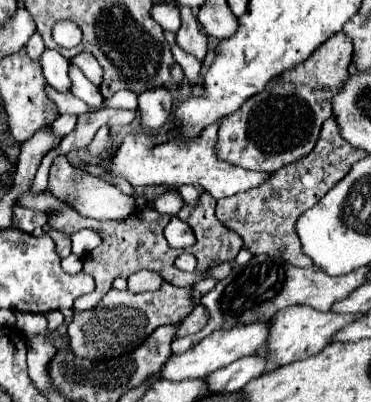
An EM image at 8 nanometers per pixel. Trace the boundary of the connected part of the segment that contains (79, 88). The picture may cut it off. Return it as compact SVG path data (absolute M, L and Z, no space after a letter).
M70 65L70 79L72 79L72 93L86 101L90 107L98 107L102 103L102 95L100 95L100 89L96 85L92 85L78 67Z

